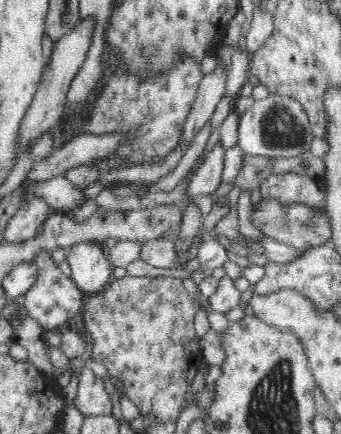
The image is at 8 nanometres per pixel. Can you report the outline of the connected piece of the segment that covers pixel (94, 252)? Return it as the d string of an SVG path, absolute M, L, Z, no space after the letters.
M80 242L68 247L66 259L71 267L70 278L84 294L94 295L106 289L113 268L106 250L97 242Z

